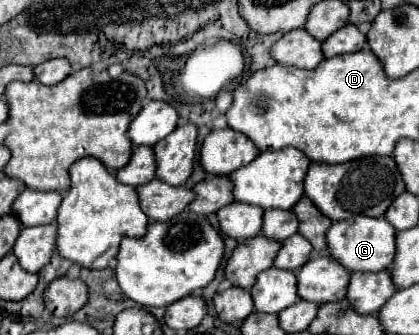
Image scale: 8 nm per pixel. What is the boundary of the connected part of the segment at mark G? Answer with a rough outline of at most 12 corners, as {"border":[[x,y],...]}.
{"border":[[351,217],[327,231],[329,255],[355,271],[395,259],[395,227]]}

